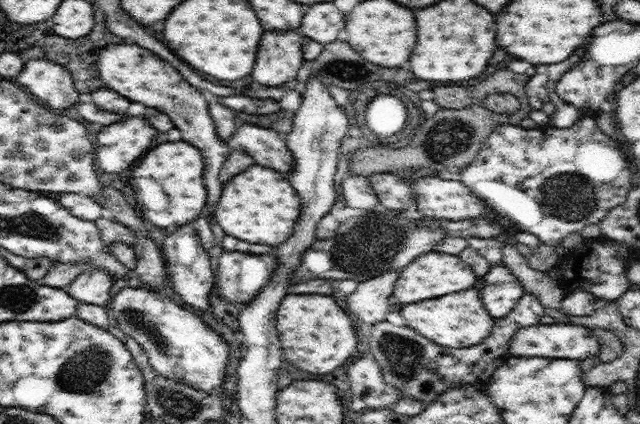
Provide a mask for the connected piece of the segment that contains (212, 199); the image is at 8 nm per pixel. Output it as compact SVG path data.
M107 45L105 49L99 51L97 65L99 65L101 79L109 89L121 93L123 97L127 97L135 103L155 107L155 109L163 111L165 115L169 115L171 121L175 123L175 127L181 131L183 141L191 143L193 147L197 147L203 153L207 209L213 213L217 207L217 201L221 197L221 189L223 189L223 185L219 183L219 169L223 167L225 159L229 157L231 147L229 147L229 143L221 141L221 137L217 137L213 119L207 111L207 101L203 99L203 95L195 87L191 87L173 65L169 65L167 61L159 59L149 49L143 49L139 45Z

